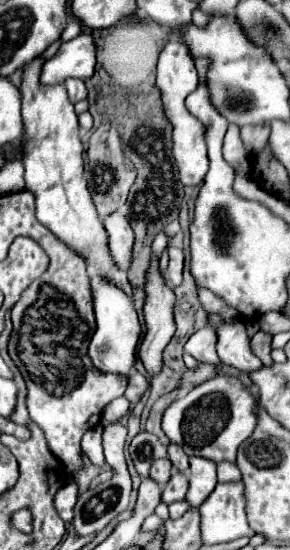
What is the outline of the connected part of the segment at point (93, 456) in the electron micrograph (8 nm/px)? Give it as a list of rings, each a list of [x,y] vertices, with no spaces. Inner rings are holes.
[[[96,426],[92,430],[88,430],[82,438],[82,452],[90,458],[90,462],[94,466],[104,466],[106,458],[102,452],[102,426]]]

